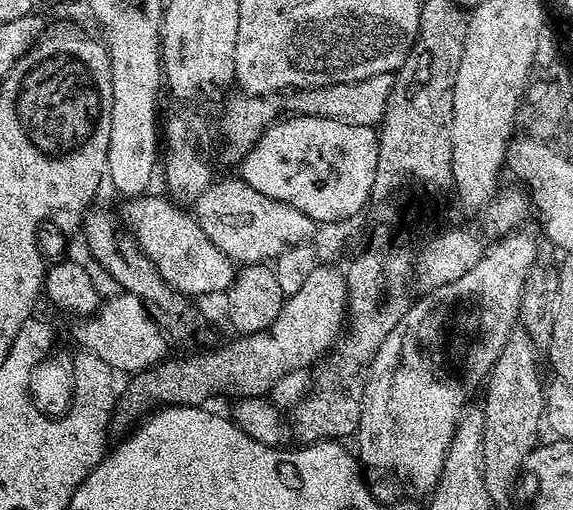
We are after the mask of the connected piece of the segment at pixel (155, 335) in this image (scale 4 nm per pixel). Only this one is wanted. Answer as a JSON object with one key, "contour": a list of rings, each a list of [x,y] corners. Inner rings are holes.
{"contour":[[[121,291],[119,294],[105,299],[99,309],[83,321],[76,336],[87,351],[95,352],[102,362],[106,362],[117,373],[135,374],[155,368],[169,355],[167,335],[148,313],[148,307],[134,294]]]}

